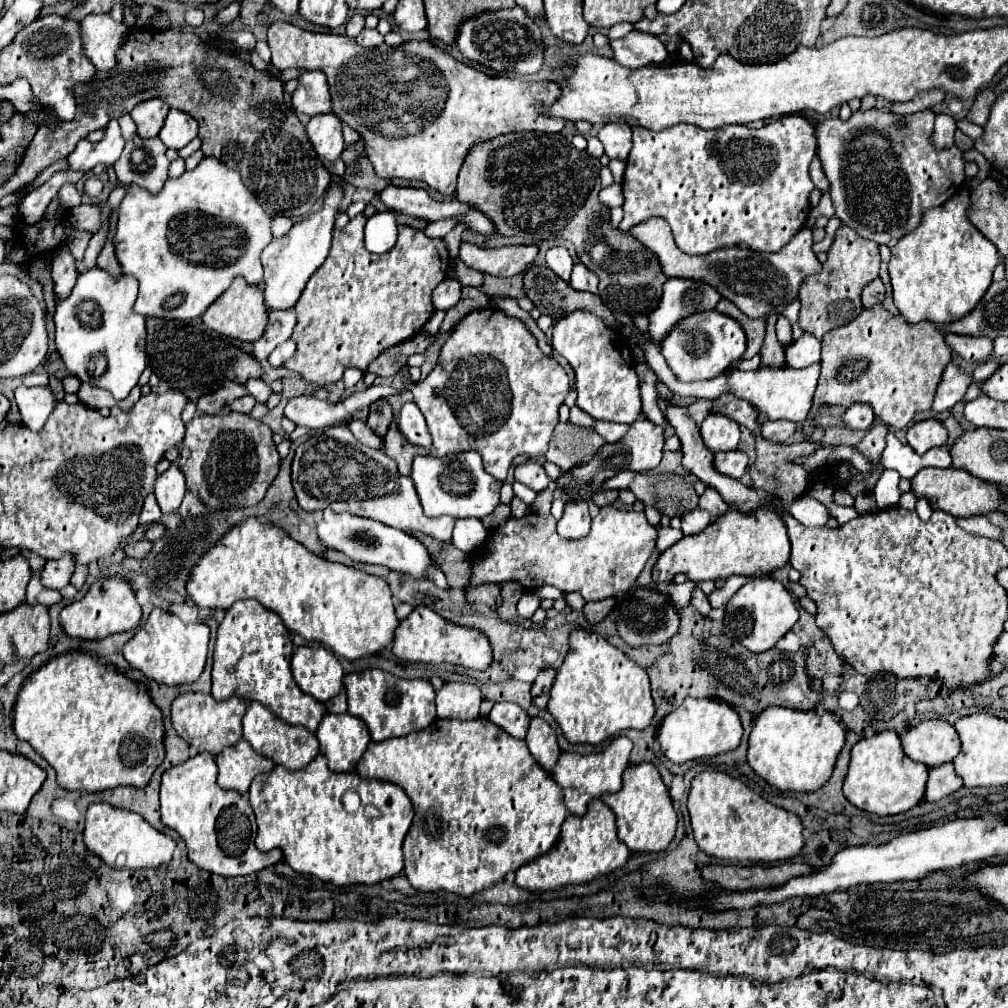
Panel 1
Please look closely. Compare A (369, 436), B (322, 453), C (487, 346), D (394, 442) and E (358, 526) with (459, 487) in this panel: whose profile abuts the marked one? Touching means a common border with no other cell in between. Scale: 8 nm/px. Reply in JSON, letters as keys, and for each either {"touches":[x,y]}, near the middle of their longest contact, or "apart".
{"A":"apart","B":{"touches":[422,506]},"C":{"touches":[477,452]},"D":{"touches":[412,460]},"E":"apart"}

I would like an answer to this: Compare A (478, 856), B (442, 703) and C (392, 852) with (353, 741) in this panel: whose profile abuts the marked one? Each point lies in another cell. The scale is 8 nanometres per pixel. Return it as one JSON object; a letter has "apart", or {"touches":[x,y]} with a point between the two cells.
{"A":{"touches":[361,756]},"B":"apart","C":{"touches":[330,768]}}

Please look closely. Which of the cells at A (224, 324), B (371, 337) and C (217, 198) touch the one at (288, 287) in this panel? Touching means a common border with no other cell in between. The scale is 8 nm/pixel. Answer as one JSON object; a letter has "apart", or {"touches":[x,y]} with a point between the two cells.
{"A":{"touches":[264,304]},"B":{"touches":[317,269]},"C":{"touches":[261,261]}}

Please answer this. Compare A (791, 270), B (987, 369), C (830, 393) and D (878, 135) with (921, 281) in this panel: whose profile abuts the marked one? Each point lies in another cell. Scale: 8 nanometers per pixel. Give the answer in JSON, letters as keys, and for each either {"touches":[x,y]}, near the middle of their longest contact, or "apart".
{"A":"apart","B":"apart","C":{"touches":[920,321]},"D":{"touches":[929,209]}}

